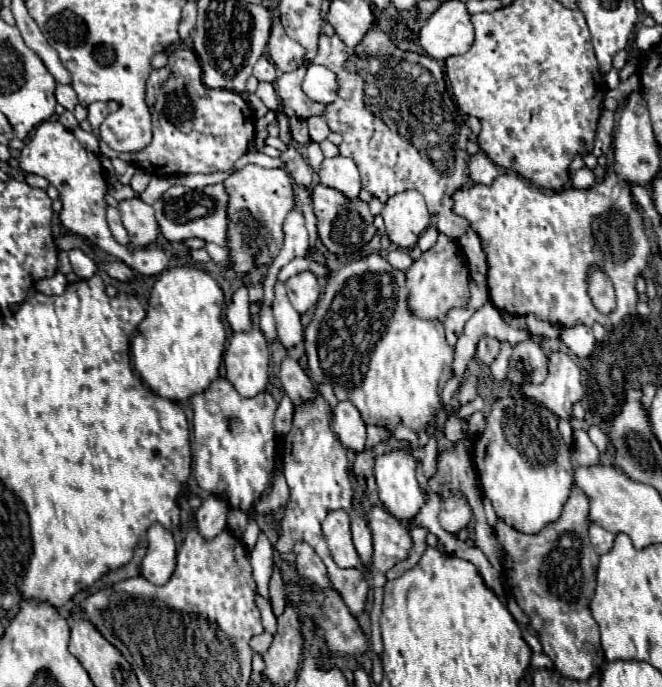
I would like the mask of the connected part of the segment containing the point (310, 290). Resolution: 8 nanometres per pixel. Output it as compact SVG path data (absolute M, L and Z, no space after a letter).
M303 271L295 277L291 277L287 281L287 295L291 305L303 315L307 313L311 307L315 307L319 295L321 295L321 287L317 283L317 277L311 271Z

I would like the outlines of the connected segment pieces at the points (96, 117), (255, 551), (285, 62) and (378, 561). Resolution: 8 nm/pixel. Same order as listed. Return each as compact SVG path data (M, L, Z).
M107 101L107 103L91 103L89 107L87 107L87 111L89 111L89 123L91 123L91 127L93 127L93 135L95 137L99 137L99 125L103 123L103 119L111 113L111 111L115 111L115 103L113 101Z
M261 535L257 539L257 545L249 551L249 563L253 569L253 579L257 583L259 595L269 599L267 583L269 583L269 577L273 571L273 547L271 547L267 535Z
M263 1L263 7L269 7L271 11L271 19L273 19L273 27L271 27L271 37L269 37L269 57L273 59L275 67L285 71L295 71L299 65L303 65L303 47L293 41L291 37L287 37L287 33L283 31L283 27L279 25L279 17L277 17L277 3L269 3Z
M373 505L367 513L365 513L365 519L367 519L367 525L373 533L373 547L375 547L375 553L372 557L372 578L373 578L373 608L370 612L371 619L371 649L379 656L382 657L383 643L381 639L379 620L382 613L382 602L384 586L387 582L386 573L399 561L403 561L411 549L411 535L409 535L409 529L399 521L395 519L391 513L387 513L383 507L377 507Z

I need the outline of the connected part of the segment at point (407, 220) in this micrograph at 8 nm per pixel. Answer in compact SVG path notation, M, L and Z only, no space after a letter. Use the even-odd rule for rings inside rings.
M403 191L389 197L381 215L385 219L385 229L391 243L401 249L415 247L419 235L429 227L431 221L425 199L419 191Z

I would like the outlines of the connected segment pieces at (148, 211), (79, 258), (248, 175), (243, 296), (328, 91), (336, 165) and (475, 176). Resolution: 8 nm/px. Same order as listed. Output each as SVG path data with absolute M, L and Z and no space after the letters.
M133 197L133 199L119 201L119 213L129 233L129 239L135 247L147 247L157 239L159 225L155 221L151 205Z
M79 249L69 251L69 259L71 259L73 271L75 271L77 277L81 277L81 279L89 279L89 277L95 275L97 265L95 265L95 261L93 261L91 257L87 257L83 251L79 251Z
M247 165L247 167L235 171L231 177L227 177L223 185L225 185L225 191L229 195L229 203L227 203L227 217L229 217L227 249L229 249L233 271L247 273L255 267L269 265L283 245L283 221L295 205L289 175L283 169L265 169L265 167L259 167L259 165Z
M239 287L233 293L233 299L225 307L225 319L233 331L251 331L251 315L249 315L249 295L247 287Z
M309 65L307 75L303 79L303 91L311 101L329 105L337 97L337 81L335 73L331 73L323 65Z
M333 157L333 159L323 159L323 165L319 169L321 183L333 189L339 189L345 197L355 199L361 189L361 179L359 171L353 159L349 157Z
M475 153L475 155L471 155L471 161L469 161L469 175L471 175L473 183L489 185L499 175L499 169L485 153Z

